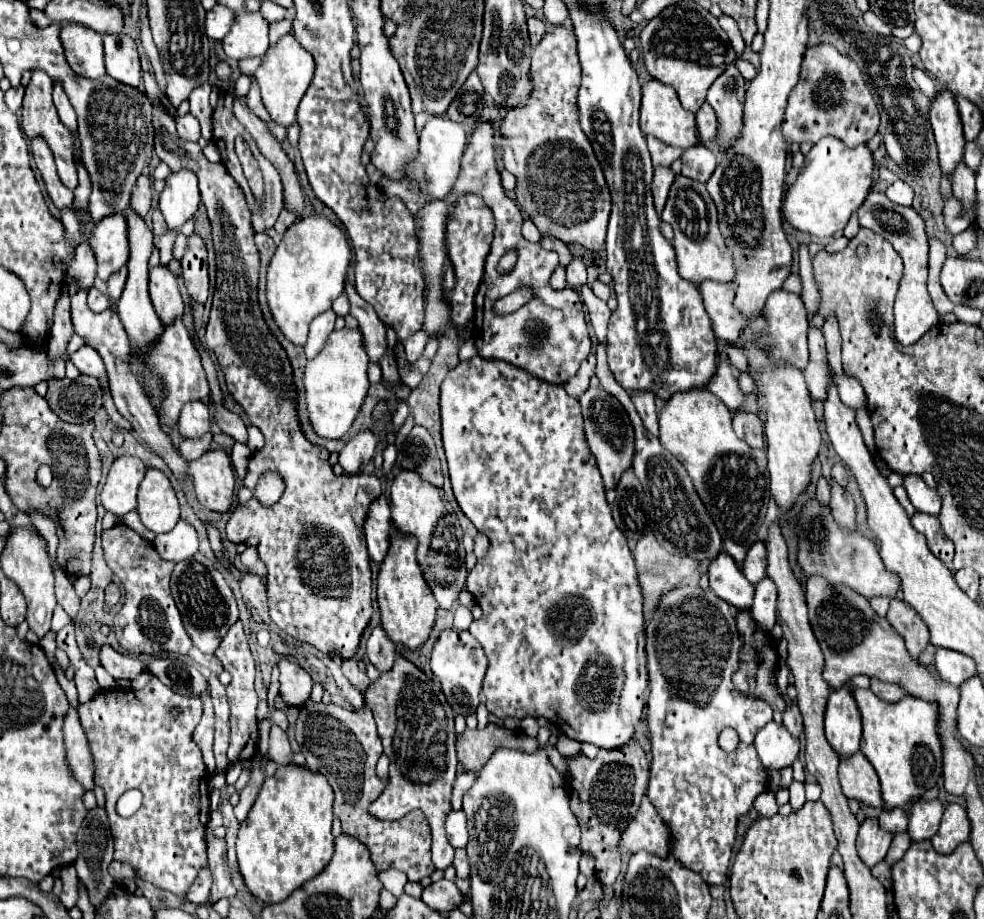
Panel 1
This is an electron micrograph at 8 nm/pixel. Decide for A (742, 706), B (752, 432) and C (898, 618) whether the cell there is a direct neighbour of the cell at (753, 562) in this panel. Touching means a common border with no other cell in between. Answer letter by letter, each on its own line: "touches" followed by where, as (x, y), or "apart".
A: apart
B: apart
C: apart

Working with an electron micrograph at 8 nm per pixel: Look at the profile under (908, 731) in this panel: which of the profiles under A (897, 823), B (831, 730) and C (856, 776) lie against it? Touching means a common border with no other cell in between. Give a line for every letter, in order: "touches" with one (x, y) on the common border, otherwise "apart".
A: touches (893, 808)
B: touches (860, 716)
C: touches (876, 774)

